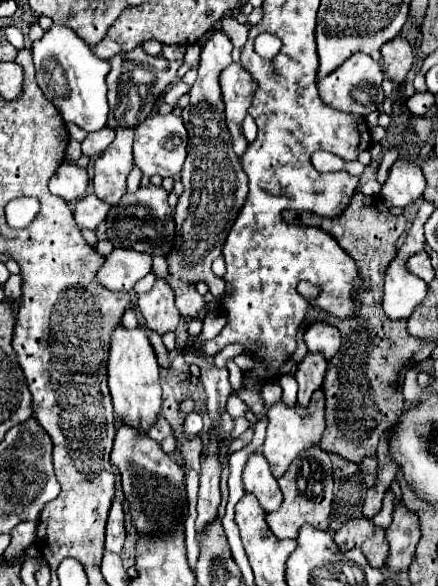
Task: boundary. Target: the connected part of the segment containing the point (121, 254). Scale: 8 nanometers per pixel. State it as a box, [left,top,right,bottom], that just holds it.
[98,249,152,291]

